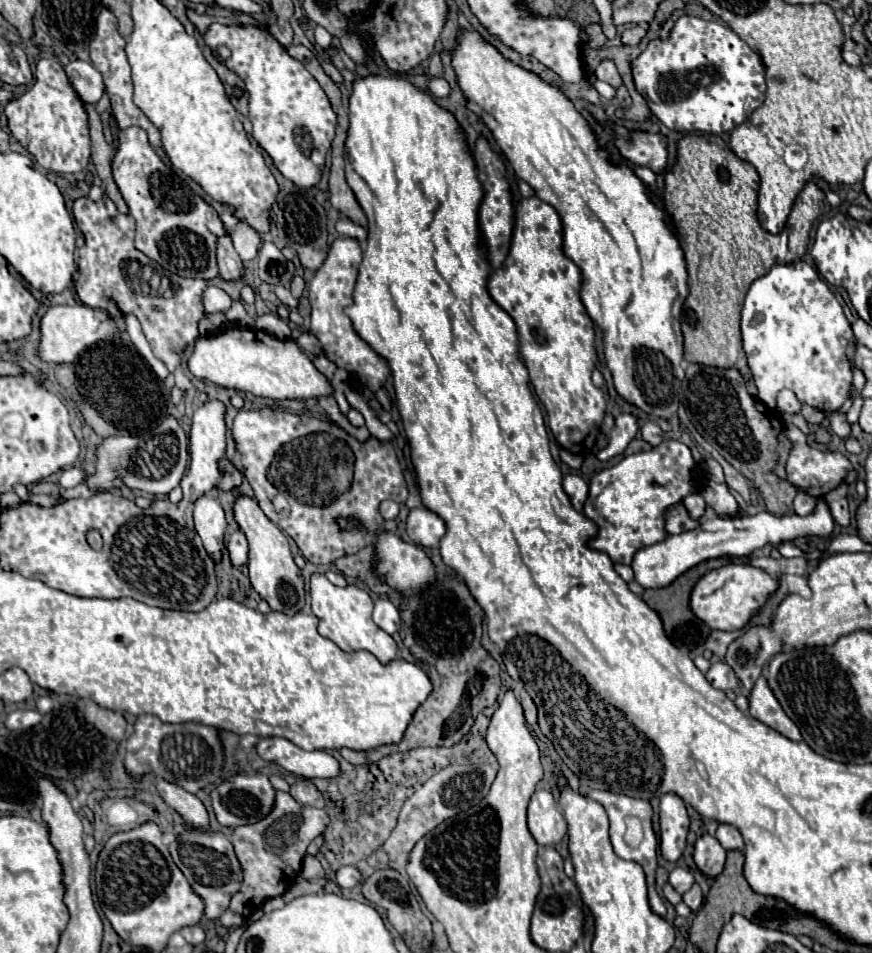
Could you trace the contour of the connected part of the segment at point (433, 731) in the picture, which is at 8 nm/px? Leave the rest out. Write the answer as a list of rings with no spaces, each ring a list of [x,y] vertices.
[[[436,573],[436,579],[422,589],[418,595],[400,595],[400,615],[402,615],[402,627],[400,627],[400,637],[404,645],[422,661],[428,661],[430,669],[428,675],[432,679],[434,691],[432,695],[418,707],[414,713],[414,719],[410,727],[406,729],[402,741],[398,745],[384,745],[374,751],[368,751],[366,757],[372,763],[378,763],[382,757],[388,753],[398,753],[398,751],[410,751],[416,747],[450,747],[458,743],[474,725],[474,719],[480,709],[492,705],[500,693],[500,665],[498,661],[482,647],[482,625],[484,625],[484,611],[468,591],[466,583],[454,573]]]

